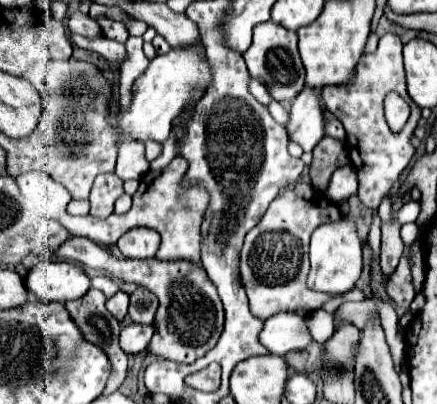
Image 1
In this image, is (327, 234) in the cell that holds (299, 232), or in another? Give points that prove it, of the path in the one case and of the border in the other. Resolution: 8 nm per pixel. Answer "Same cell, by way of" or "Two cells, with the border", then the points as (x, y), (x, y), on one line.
Two cells, with the border (335, 296), (310, 289), (307, 286), (306, 281), (310, 270), (308, 253), (313, 232), (320, 225), (341, 220), (342, 215)

